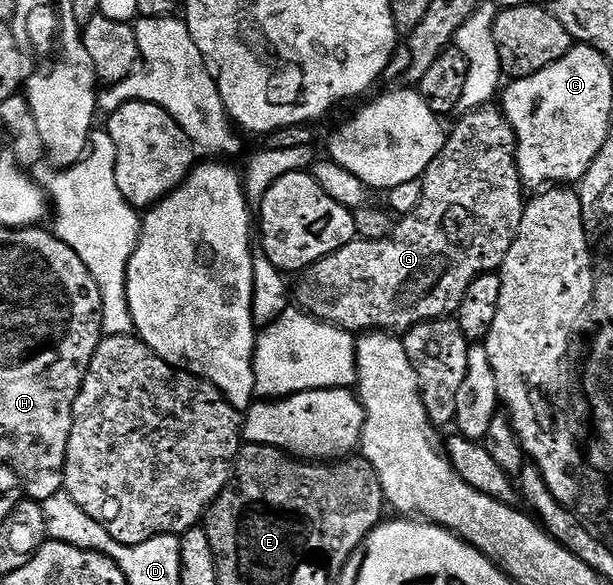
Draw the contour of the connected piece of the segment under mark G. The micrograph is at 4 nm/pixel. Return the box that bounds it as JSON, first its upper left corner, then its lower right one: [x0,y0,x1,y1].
[292,106,524,334]

